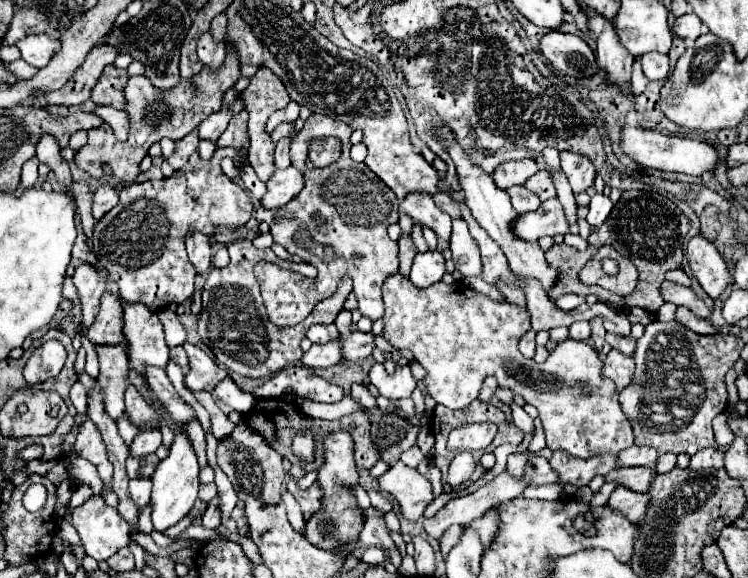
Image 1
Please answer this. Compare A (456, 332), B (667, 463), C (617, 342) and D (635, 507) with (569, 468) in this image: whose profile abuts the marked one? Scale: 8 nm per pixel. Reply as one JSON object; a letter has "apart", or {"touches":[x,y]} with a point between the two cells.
{"A":{"touches":[583,457]},"B":"apart","C":"apart","D":"apart"}

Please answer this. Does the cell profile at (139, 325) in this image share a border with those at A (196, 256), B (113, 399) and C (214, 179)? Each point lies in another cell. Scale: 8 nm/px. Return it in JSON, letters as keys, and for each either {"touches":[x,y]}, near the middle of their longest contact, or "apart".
{"A":"apart","B":{"touches":[126,354]},"C":{"touches":[139,302]}}

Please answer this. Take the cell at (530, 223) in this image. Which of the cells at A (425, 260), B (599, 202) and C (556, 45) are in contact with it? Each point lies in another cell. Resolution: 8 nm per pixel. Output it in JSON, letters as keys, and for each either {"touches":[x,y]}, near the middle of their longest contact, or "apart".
{"A":"apart","B":"apart","C":"apart"}

